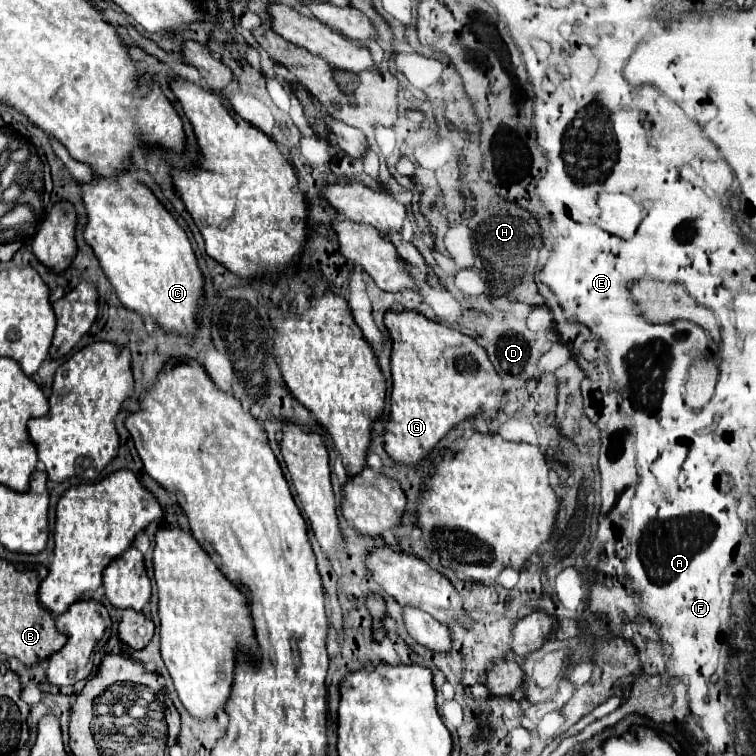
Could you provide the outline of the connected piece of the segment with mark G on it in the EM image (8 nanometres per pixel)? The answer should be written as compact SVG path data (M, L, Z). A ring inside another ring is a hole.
M406 308L388 310L384 314L384 326L392 342L392 394L390 414L384 428L384 450L392 460L402 464L418 464L458 422L464 422L478 412L488 414L490 418L498 414L500 402L506 398L502 390L502 378L496 374L492 362L486 356L486 350L478 346L470 336Z

